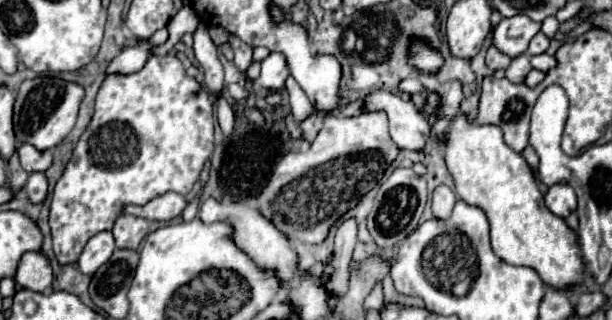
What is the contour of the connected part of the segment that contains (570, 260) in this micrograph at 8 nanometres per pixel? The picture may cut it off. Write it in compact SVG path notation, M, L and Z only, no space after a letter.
M454 117L450 135L448 135L448 143L446 143L446 165L454 177L458 197L464 199L468 205L480 207L486 213L490 227L492 227L490 229L492 251L500 259L504 259L510 265L526 265L526 267L536 269L542 283L550 285L556 291L562 291L562 293L586 293L588 291L586 265L580 255L576 233L568 227L564 219L552 215L546 209L544 197L538 191L538 183L534 181L528 163L524 161L520 153L512 151L504 143L498 127L474 125L474 123L466 123L464 117Z

